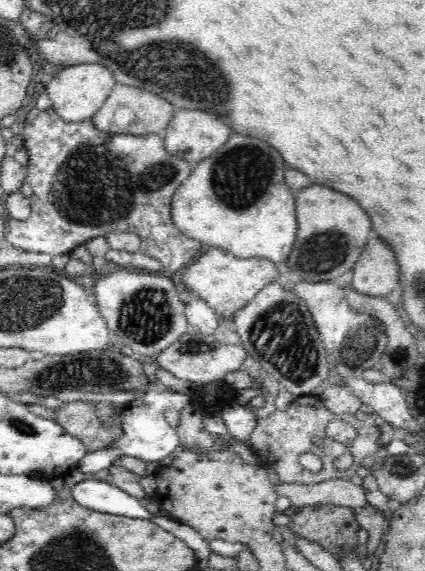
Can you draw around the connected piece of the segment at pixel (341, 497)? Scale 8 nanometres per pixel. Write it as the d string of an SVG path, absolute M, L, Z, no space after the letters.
M342 478L312 484L283 483L280 487L276 486L276 493L278 496L287 496L296 508L331 504L355 511L364 508L368 503L362 485Z

